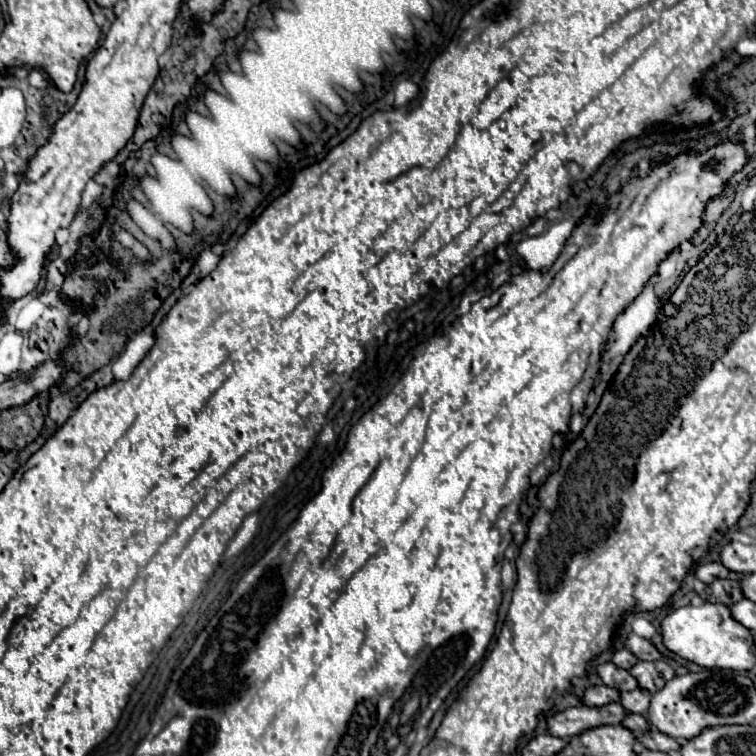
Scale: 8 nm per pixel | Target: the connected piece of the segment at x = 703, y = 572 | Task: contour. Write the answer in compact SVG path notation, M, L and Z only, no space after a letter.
M705 563L705 565L699 565L695 569L695 575L703 581L703 583L713 583L715 579L725 579L731 571L721 565L721 563Z

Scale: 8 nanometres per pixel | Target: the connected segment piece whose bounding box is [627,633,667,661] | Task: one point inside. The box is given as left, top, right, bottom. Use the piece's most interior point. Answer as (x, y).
(643, 648)

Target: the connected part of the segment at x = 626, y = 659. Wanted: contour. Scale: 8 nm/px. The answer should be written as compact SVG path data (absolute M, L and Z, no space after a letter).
M629 649L617 651L617 653L613 655L613 663L615 663L615 665L619 665L621 669L631 669L637 661L639 661L639 659L637 659Z

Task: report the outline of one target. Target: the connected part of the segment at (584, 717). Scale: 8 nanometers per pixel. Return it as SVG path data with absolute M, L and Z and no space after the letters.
M609 703L605 707L583 705L583 707L565 709L563 713L553 715L551 719L547 719L547 725L555 737L569 739L569 737L581 735L593 727L617 725L625 719L625 715L627 715L627 711L623 709L621 703Z

